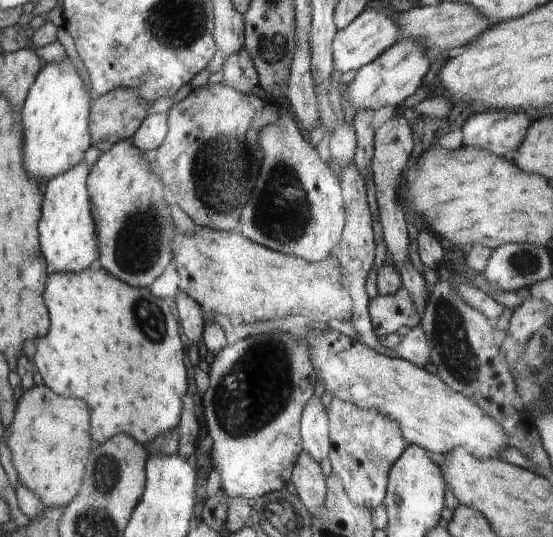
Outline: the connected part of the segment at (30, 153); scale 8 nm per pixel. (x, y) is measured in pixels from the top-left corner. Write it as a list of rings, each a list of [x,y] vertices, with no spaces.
[[[63,60],[60,63],[48,63],[43,71],[39,74],[35,85],[31,88],[29,97],[25,102],[25,107],[22,109],[25,137],[27,149],[27,169],[33,177],[37,179],[47,179],[48,183],[56,179],[57,176],[64,175],[65,172],[72,171],[76,168],[87,155],[87,151],[94,145],[92,136],[92,109],[98,95],[95,90],[89,91],[85,79],[81,77],[79,69],[75,63],[68,60]]]

